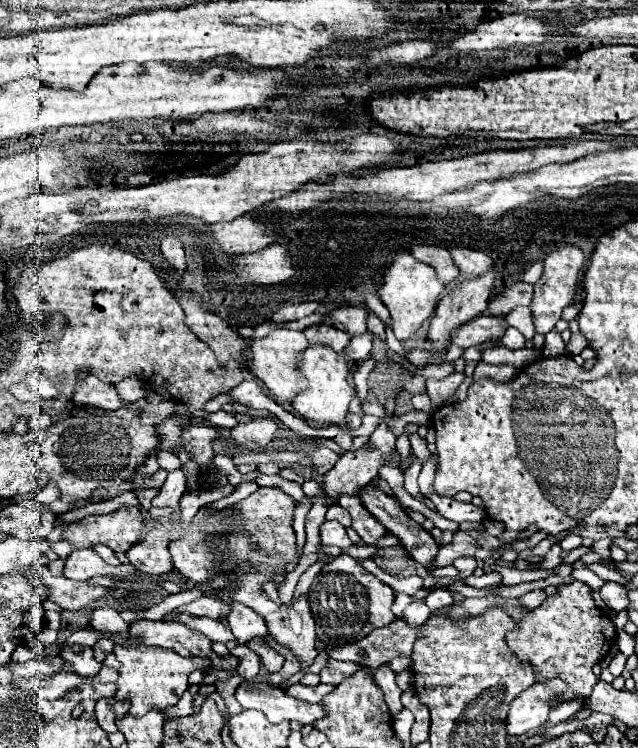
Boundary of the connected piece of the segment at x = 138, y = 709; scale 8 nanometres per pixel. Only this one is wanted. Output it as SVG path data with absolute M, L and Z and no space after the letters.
M115 647L115 655L121 663L119 669L119 681L117 681L117 695L115 699L121 701L129 701L129 715L133 717L141 717L151 709L159 709L163 711L169 705L175 705L183 691L187 689L187 677L191 671L199 669L205 671L211 663L203 657L179 657L175 651L171 649L163 649L163 647Z

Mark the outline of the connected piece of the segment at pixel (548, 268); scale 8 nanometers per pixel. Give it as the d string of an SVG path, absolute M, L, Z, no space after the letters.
M567 245L567 247L561 247L557 251L551 251L547 257L545 257L545 271L543 271L543 277L535 283L535 293L533 293L533 301L529 305L531 313L533 313L533 323L535 323L535 331L545 335L549 333L555 323L561 319L561 311L563 307L571 305L573 303L573 295L575 295L575 283L577 283L577 277L579 277L579 269L583 267L585 259L583 259L583 251L573 247L573 245Z

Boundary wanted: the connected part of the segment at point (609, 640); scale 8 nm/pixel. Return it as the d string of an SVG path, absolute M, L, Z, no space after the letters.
M581 581L559 587L553 597L547 597L537 609L529 611L505 637L517 659L533 667L535 681L559 677L567 683L567 691L557 695L557 703L573 701L575 697L587 699L591 695L593 685L599 681L591 667L607 657L615 639L617 629L611 617L595 607L591 589Z

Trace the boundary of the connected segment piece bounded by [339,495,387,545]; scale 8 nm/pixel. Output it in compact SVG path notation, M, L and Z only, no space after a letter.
M343 495L339 497L339 505L349 511L353 519L353 529L363 539L365 545L377 545L381 537L387 535L387 529L363 507L357 495Z

